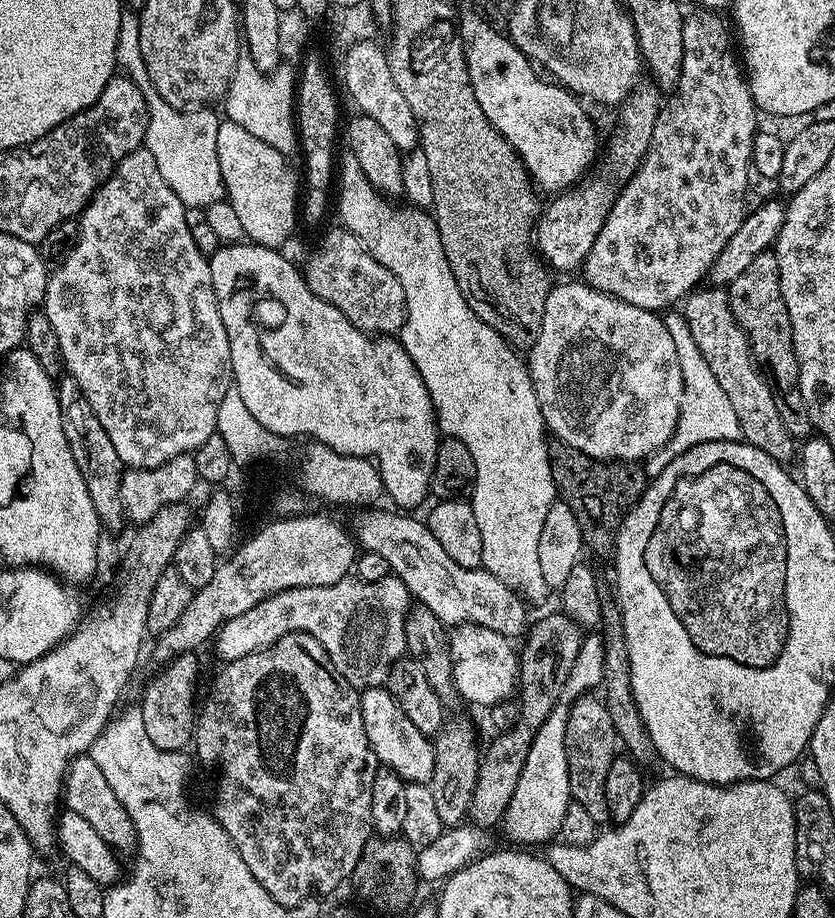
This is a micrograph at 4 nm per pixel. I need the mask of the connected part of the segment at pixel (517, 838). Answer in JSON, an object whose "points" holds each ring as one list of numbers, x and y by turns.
{"points":[[538,734,532,740,526,762,522,766,522,774,518,778,518,786,514,790,514,798,510,798,510,806,503,816,502,829,516,846,532,846,528,844,544,844,547,840,556,840,561,835,568,805,574,800,574,793,570,790,570,762,566,758,564,737,560,734,544,735]]}

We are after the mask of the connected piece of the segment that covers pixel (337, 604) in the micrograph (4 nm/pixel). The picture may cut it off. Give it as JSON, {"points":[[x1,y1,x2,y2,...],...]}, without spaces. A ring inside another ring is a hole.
{"points":[[352,574,345,580,333,579,330,585,291,588,288,592,290,622,284,622,284,636,291,632,305,632,318,638,340,672,353,674,352,672,376,672,379,668,388,670,401,657,402,585,397,575,388,576,383,583,368,583,360,580,359,575]]}

